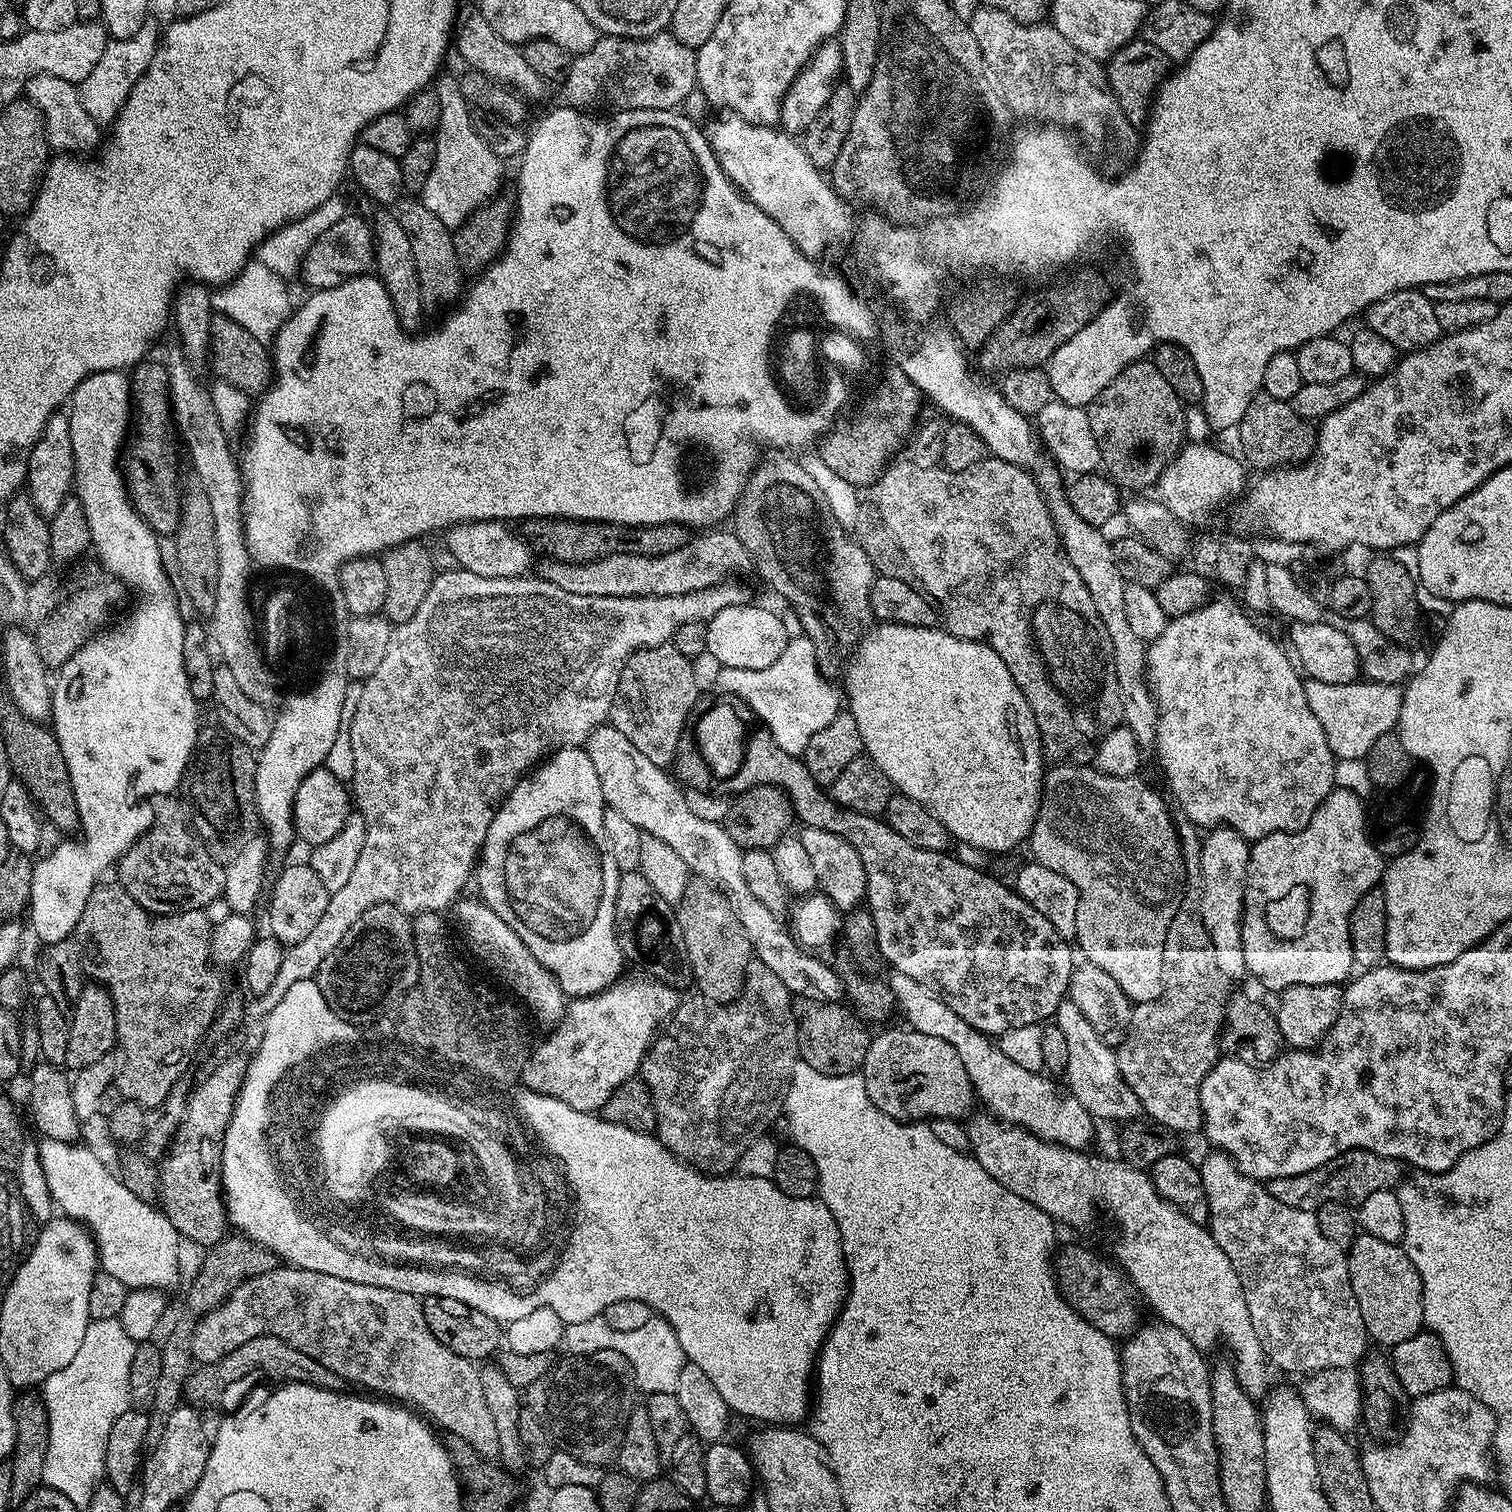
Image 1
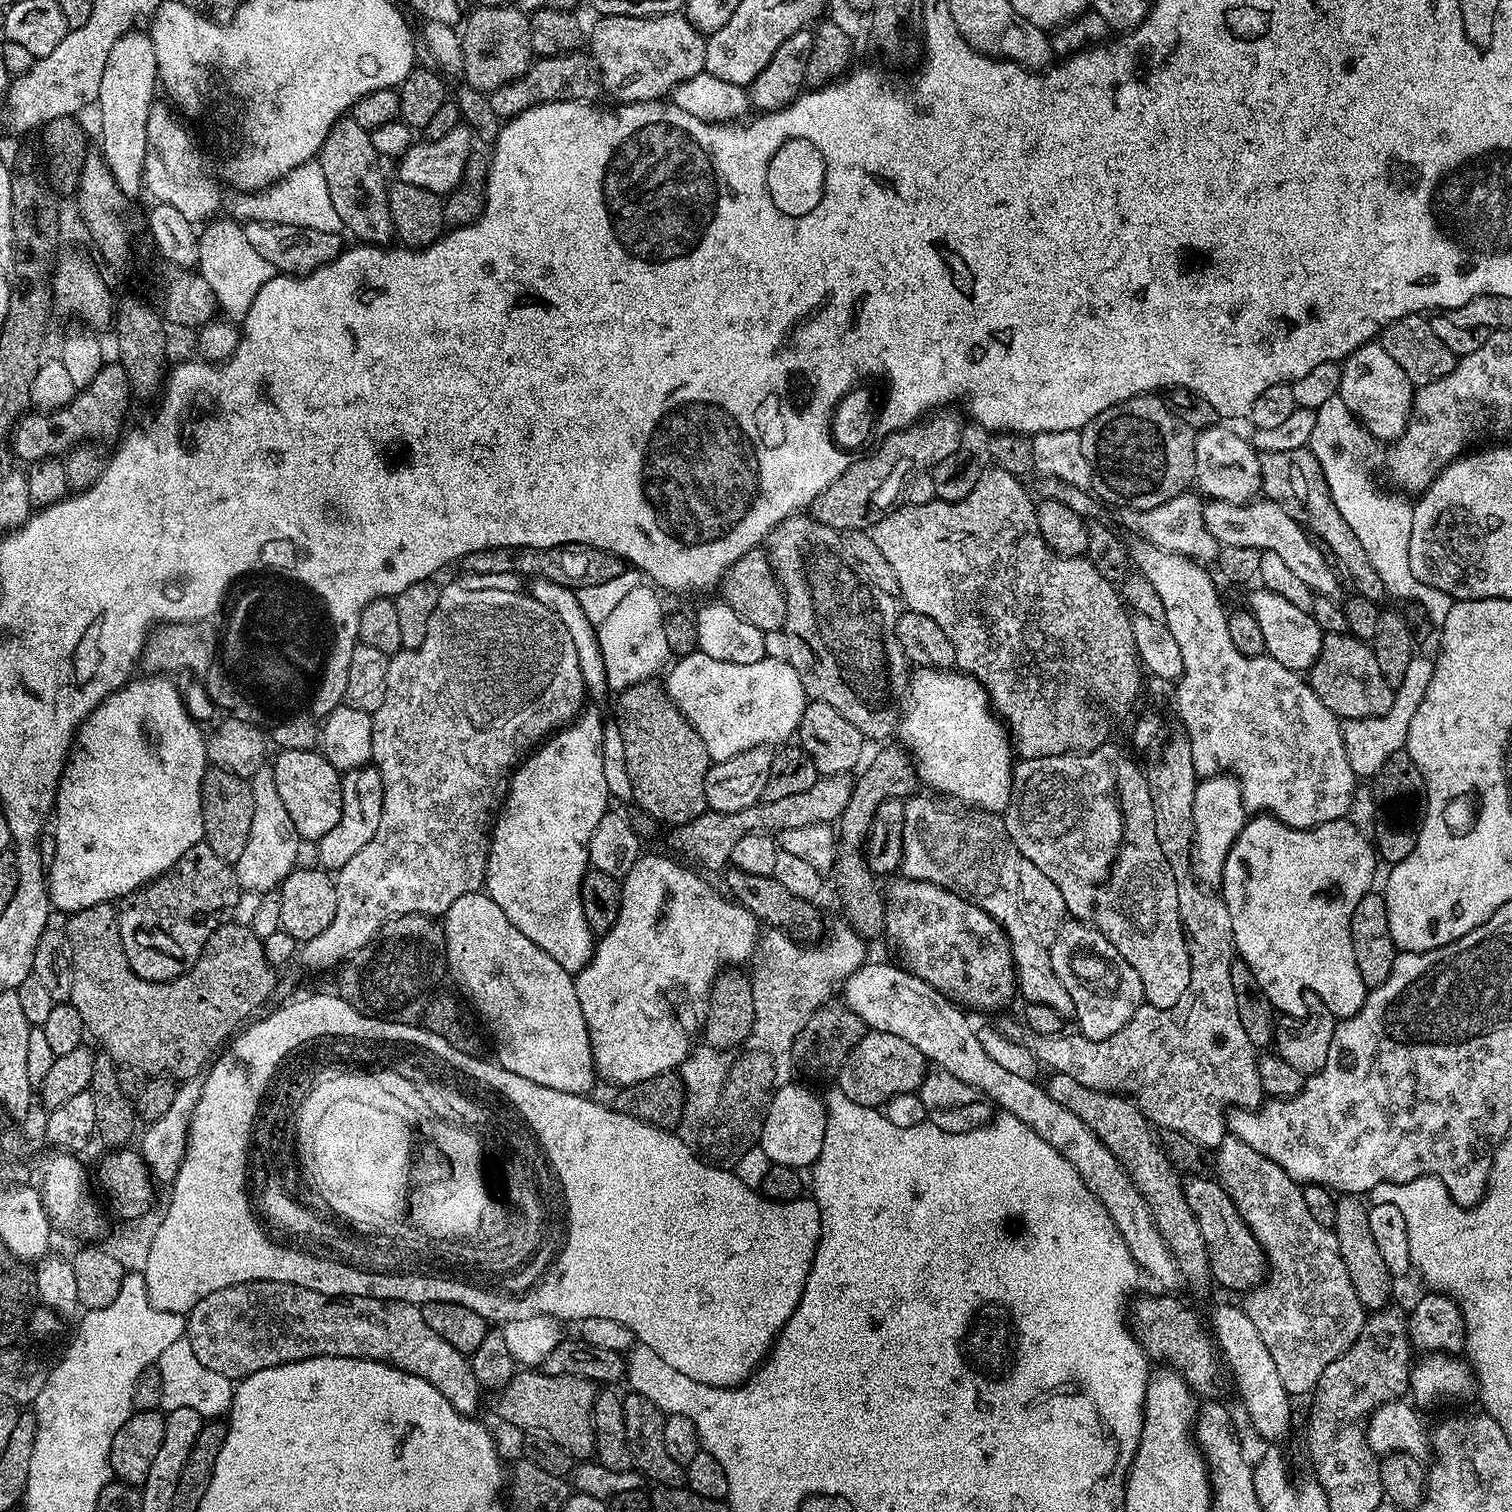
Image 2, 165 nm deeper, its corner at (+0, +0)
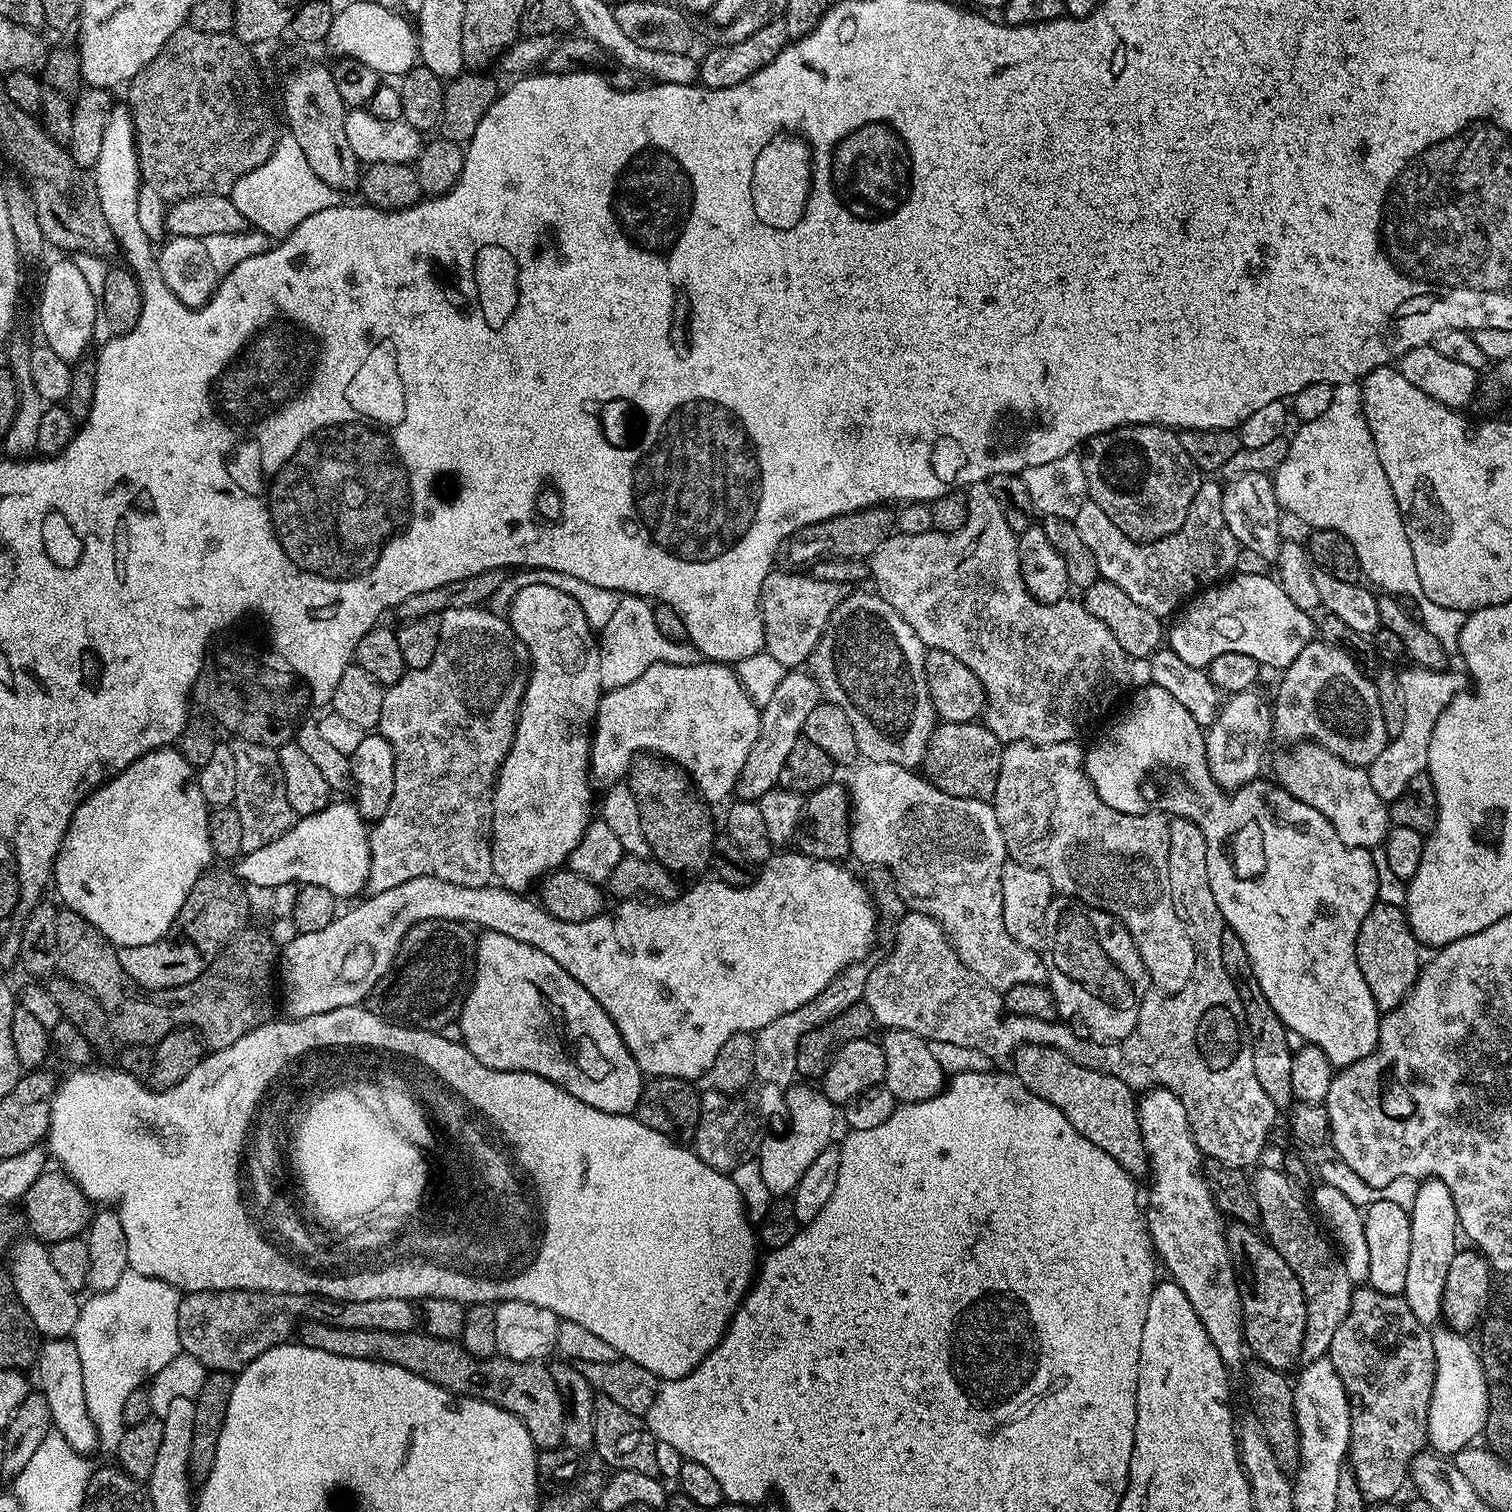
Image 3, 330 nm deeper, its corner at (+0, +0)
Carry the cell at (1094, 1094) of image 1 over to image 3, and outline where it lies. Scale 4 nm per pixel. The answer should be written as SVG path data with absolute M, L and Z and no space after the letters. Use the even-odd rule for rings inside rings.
M864 762L856 770L857 772L852 776L852 784L850 783L850 827L848 829L848 837L852 843L851 855L853 857L856 855L862 863L868 864L867 866L879 866L890 870L890 874L896 880L897 888L900 889L900 893L904 896L905 905L911 911L921 912L937 920L942 926L944 933L948 936L948 941L954 946L958 958L962 958L964 965L984 984L988 984L1002 994L1006 990L1010 990L1010 986L1045 983L1048 979L1048 965L1042 959L1041 953L1031 948L1023 948L1021 944L1014 942L1014 938L1010 938L1010 934L1002 922L1002 902L1000 901L1002 882L1000 879L1002 878L1002 870L1005 864L1009 863L1010 857L1008 847L1004 841L1004 835L1002 834L1002 826L998 826L998 818L995 810L992 809L991 803L986 800L954 798L950 794L938 790L919 771L903 768L890 762L878 762L877 764Z

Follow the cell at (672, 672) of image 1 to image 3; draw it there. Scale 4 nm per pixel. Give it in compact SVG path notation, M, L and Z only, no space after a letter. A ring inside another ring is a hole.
M641 754L629 766L626 783L638 804L642 831L656 861L680 878L707 873L718 829L712 825L709 805L694 791L688 773L675 762L665 762L655 754Z

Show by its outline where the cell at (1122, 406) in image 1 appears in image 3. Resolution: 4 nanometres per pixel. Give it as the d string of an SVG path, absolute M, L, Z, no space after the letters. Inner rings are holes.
M1127 424L1092 436L1083 445L1080 461L1082 470L1086 470L1088 499L1106 510L1106 518L1110 518L1122 534L1140 544L1152 544L1179 530L1182 522L1186 522L1186 514L1190 514L1190 502L1194 502L1202 479L1200 469L1182 448L1180 436L1173 429L1157 424Z

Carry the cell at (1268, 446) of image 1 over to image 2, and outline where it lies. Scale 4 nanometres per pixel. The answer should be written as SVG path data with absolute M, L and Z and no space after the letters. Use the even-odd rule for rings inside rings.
M1299 448L1263 453L1260 456L1260 487L1267 499L1282 506L1282 510L1286 510L1286 514L1290 514L1294 522L1298 522L1305 532L1315 537L1334 560L1336 555L1339 575L1347 587L1348 584L1352 587L1351 591L1355 595L1377 602L1385 599L1382 578L1378 570L1374 570L1374 562L1370 562L1366 550L1362 550L1362 542L1354 538L1354 530L1346 526L1346 518L1338 514L1338 506L1334 506L1326 478L1322 474L1322 466L1318 466L1318 458L1314 458L1312 451Z

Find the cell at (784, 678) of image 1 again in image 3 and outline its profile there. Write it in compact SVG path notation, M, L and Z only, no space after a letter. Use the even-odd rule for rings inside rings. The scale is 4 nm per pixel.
M655 664L636 681L607 689L601 695L592 729L592 753L588 759L591 779L603 786L621 783L637 756L655 754L665 761L679 764L688 773L700 799L709 806L715 806L735 793L747 755L758 738L760 716L761 709L727 664Z

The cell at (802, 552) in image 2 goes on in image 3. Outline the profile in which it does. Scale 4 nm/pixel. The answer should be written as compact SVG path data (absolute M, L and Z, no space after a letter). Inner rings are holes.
M875 591L860 592L857 596L845 595L841 599L838 609L838 620L840 616L840 640L831 640L825 638L818 642L818 646L814 646L812 657L808 659L806 668L813 679L816 680L818 687L822 693L823 699L830 704L842 706L842 711L846 713L846 718L850 718L850 726L854 726L854 738L856 739L856 751L865 761L877 764L878 762L890 762L897 764L903 768L919 769L924 763L924 755L926 754L926 746L930 742L932 732L938 723L938 717L934 706L930 702L930 690L926 686L926 670L924 669L925 647L920 639L914 634L914 630L910 630L910 622L906 622L906 618L902 618L902 614L898 614L898 610L894 610L894 606L890 606L890 602L886 602Z

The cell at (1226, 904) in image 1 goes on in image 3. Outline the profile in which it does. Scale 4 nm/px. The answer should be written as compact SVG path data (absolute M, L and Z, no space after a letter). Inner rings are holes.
M1256 690L1234 692L1223 701L1216 721L1207 725L1204 738L1206 762L1210 766L1214 782L1218 782L1220 789L1227 793L1235 792L1261 775L1264 746L1268 742L1268 734L1270 738L1274 730L1273 713L1273 705L1269 701L1267 704Z

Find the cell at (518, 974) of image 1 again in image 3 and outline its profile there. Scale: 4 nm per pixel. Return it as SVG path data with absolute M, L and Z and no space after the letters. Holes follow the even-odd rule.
M481 931L476 941L476 973L472 976L472 986L464 999L458 1023L463 1044L482 1066L541 1076L599 1112L615 1116L635 1113L646 1083L638 1062L634 1062L630 1050L626 1050L626 1042L622 1042L622 1034L618 1034L610 1014L606 1014L590 990L570 978L550 954L542 954L542 950L506 934Z

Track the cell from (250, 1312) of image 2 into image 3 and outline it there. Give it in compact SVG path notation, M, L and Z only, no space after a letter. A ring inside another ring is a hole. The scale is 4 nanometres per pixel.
M206 1290L181 1295L178 1306L178 1338L181 1349L204 1364L206 1369L238 1374L247 1364L254 1362L258 1354L266 1354L266 1350L274 1346L289 1343L303 1320L323 1320L325 1324L362 1330L411 1332L417 1327L418 1312L413 1301L402 1298L377 1298L371 1302L340 1302L325 1300L323 1296L274 1294L254 1290Z

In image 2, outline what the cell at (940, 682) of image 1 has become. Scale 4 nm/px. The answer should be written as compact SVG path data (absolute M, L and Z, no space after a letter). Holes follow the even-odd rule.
M917 667L910 676L910 699L898 725L899 736L899 743L916 765L916 779L923 787L924 784L928 787L925 789L987 812L1000 814L1008 807L1012 793L1014 748L1005 725L989 701L988 692L973 676L959 670Z

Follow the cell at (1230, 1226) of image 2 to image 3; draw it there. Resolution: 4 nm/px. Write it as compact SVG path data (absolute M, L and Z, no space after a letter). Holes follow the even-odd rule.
M1232 1222L1226 1235L1232 1262L1240 1281L1240 1301L1244 1319L1244 1343L1257 1361L1274 1370L1287 1373L1301 1363L1308 1317L1308 1300L1302 1282L1290 1270L1286 1258L1255 1227Z

